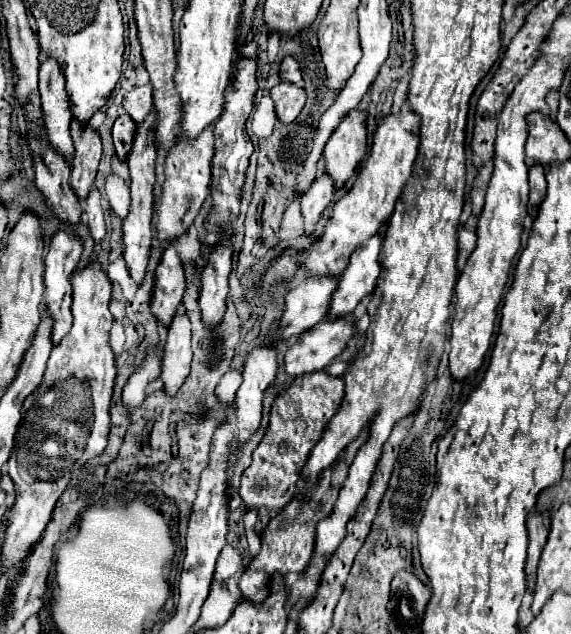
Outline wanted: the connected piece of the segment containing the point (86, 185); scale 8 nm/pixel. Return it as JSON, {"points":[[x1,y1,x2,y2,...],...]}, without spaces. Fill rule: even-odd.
{"points":[[72,120,70,134,76,148,72,174,70,174,70,188,74,190,78,200,84,200,88,198,94,186,94,178,96,178,96,170,98,170,98,162,102,154,102,142,94,130,82,128,76,120]]}

